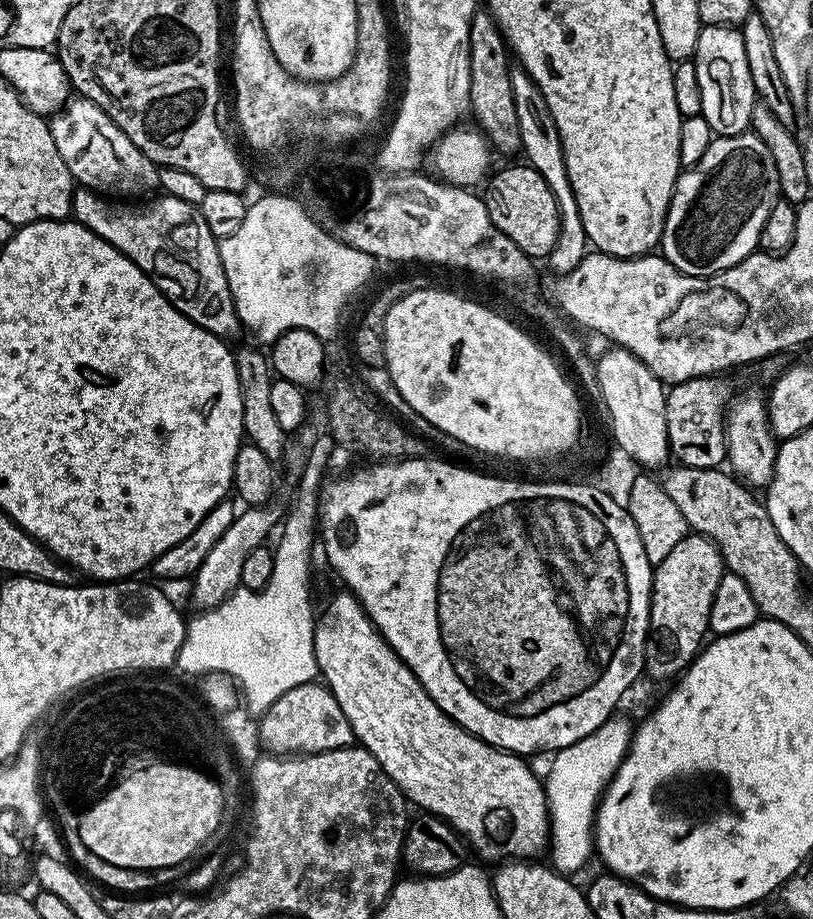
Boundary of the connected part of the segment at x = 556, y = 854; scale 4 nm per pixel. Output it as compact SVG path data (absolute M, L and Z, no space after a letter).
M613 714L606 723L598 726L598 730L594 730L594 734L559 749L551 757L552 769L543 785L544 793L548 796L550 853L552 852L550 864L561 874L573 874L594 856L596 807L632 743L633 721L620 715Z

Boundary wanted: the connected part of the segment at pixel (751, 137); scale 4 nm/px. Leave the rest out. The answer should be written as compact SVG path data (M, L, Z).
M751 130L740 132L737 136L716 136L710 146L706 146L706 154L698 158L694 167L683 169L676 180L660 235L659 251L665 260L669 260L679 272L687 276L718 274L759 249L762 226L766 224L766 217L779 196L776 171L762 138L758 138Z

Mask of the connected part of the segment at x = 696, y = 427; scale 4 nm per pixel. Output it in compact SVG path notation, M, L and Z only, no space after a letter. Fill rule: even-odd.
M712 378L684 380L667 389L666 434L668 451L685 468L720 468L726 460L726 399Z

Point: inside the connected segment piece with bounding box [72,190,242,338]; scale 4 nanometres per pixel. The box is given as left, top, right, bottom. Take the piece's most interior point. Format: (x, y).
(168, 239)

